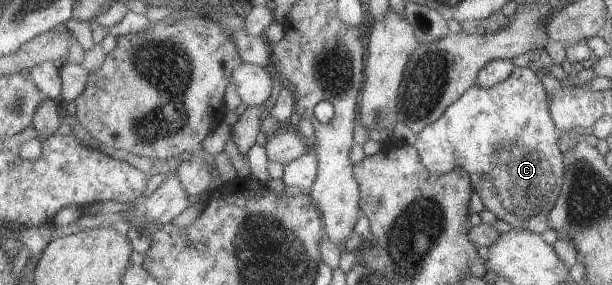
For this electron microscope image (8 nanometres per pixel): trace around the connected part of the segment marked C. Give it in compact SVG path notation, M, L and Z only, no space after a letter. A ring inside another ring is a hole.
M515 66L505 81L491 87L471 85L461 93L445 111L429 125L416 133L413 146L419 155L419 163L431 175L445 175L449 171L463 169L469 177L469 187L474 191L484 209L491 211L495 219L501 219L513 230L529 231L541 235L548 228L548 213L553 207L563 183L564 153L558 146L558 135L548 110L547 96L532 66Z

